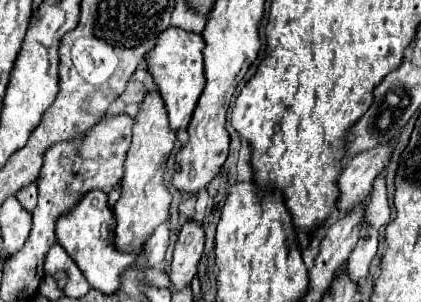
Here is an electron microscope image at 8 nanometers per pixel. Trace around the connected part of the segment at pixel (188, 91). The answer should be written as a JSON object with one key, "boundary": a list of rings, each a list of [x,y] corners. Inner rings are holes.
{"boundary":[[[167,28],[167,32],[159,36],[157,46],[147,54],[149,72],[153,74],[155,86],[163,96],[163,102],[169,112],[169,126],[175,132],[187,128],[193,110],[197,106],[197,100],[205,88],[203,48],[205,48],[205,40],[201,38],[201,34],[183,28]]]}

